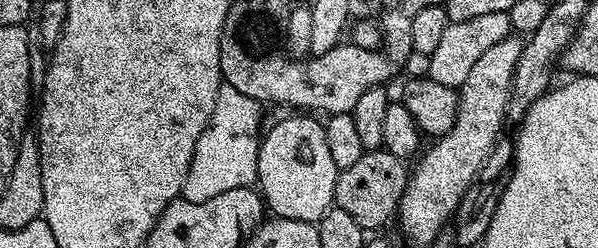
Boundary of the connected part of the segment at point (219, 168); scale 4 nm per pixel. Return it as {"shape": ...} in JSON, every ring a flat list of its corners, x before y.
{"shape":[[223,83,217,93,217,101,213,105,213,113,193,149,193,157,189,165,189,173,183,182,181,192,182,198,200,203,209,201,209,197,217,197,217,193,229,193,229,189,252,186,258,180,257,157,259,156,259,144,261,142,261,127,259,131,259,110,261,104,253,97,245,97,238,89,233,89,233,85]]}

